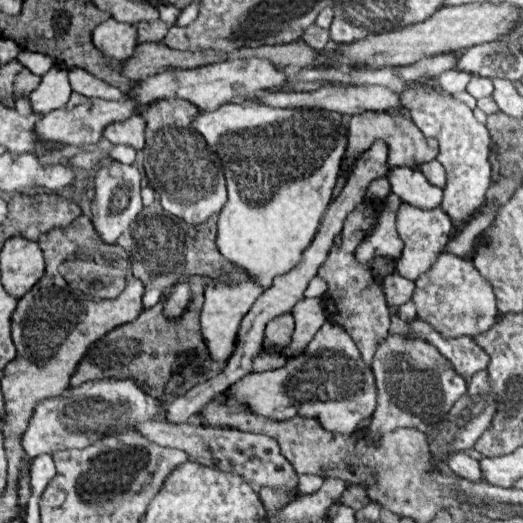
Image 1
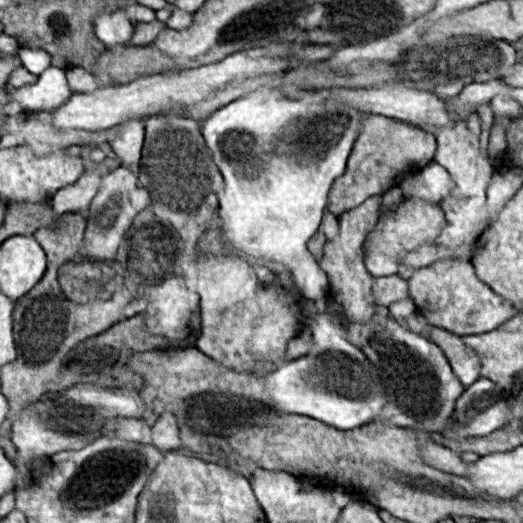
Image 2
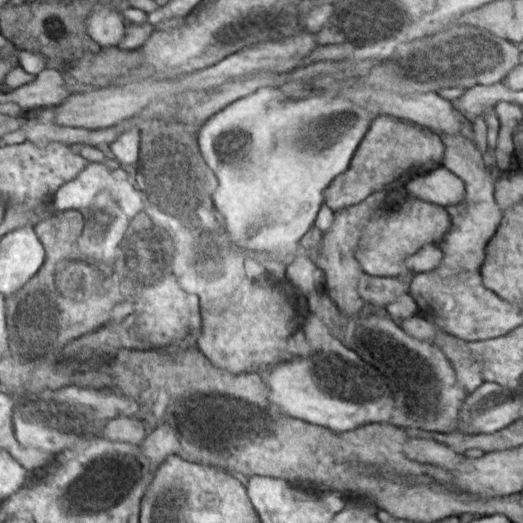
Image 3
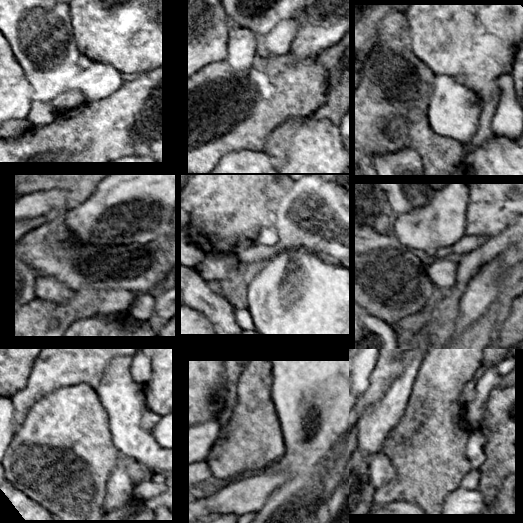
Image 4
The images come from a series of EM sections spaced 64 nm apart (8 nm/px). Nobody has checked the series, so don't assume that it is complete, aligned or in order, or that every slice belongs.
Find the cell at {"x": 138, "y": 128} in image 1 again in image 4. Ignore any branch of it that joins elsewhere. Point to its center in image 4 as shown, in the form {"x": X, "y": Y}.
{"x": 440, "y": 273}

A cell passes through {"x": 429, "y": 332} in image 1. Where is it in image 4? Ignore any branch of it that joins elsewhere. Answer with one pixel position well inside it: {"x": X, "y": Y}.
{"x": 44, "y": 287}

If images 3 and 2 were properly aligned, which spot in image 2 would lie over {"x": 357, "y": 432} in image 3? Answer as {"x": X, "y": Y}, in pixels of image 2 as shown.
{"x": 361, "y": 429}

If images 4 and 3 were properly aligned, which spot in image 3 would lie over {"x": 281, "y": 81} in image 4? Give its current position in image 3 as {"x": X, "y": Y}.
{"x": 143, "y": 396}

